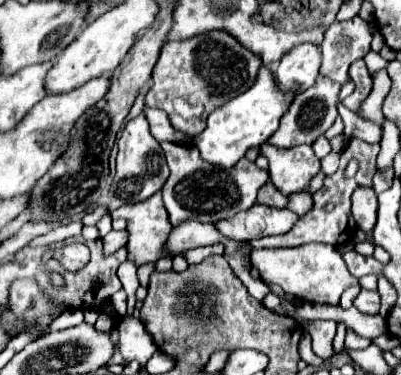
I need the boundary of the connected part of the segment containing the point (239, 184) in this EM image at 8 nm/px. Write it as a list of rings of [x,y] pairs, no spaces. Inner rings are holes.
[[[162,143],[170,177],[162,187],[164,207],[170,215],[172,225],[182,221],[200,221],[200,223],[216,223],[220,219],[228,219],[240,211],[250,209],[256,203],[256,193],[268,181],[268,171],[260,169],[254,161],[246,157],[240,159],[234,167],[218,167],[204,159],[196,151],[194,143]]]

